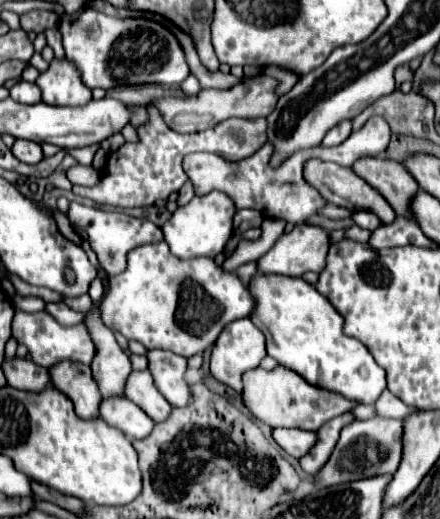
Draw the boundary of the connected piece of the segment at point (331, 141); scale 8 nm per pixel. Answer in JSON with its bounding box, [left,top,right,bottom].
[323,120,351,146]

